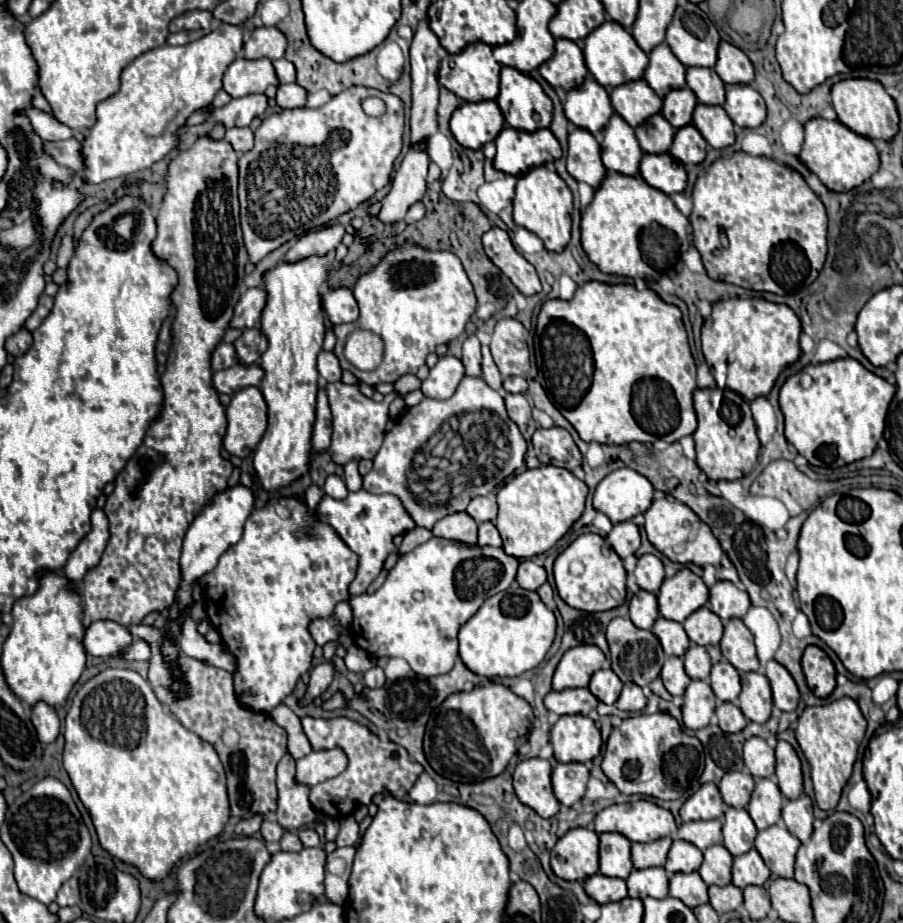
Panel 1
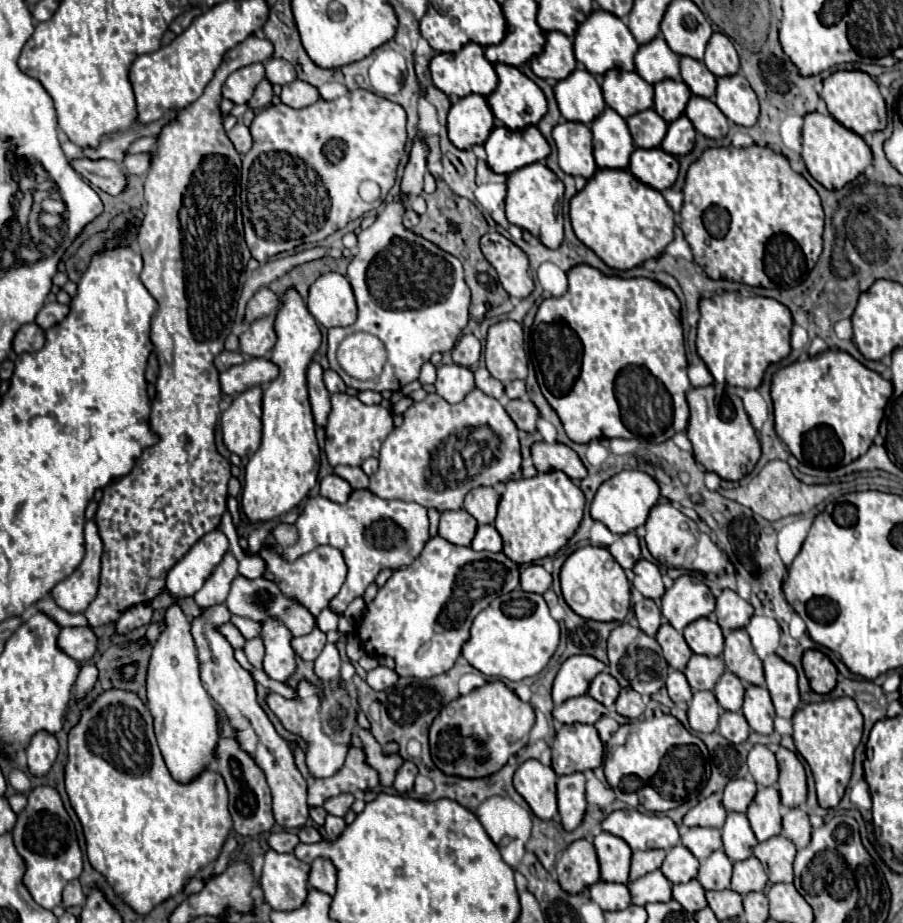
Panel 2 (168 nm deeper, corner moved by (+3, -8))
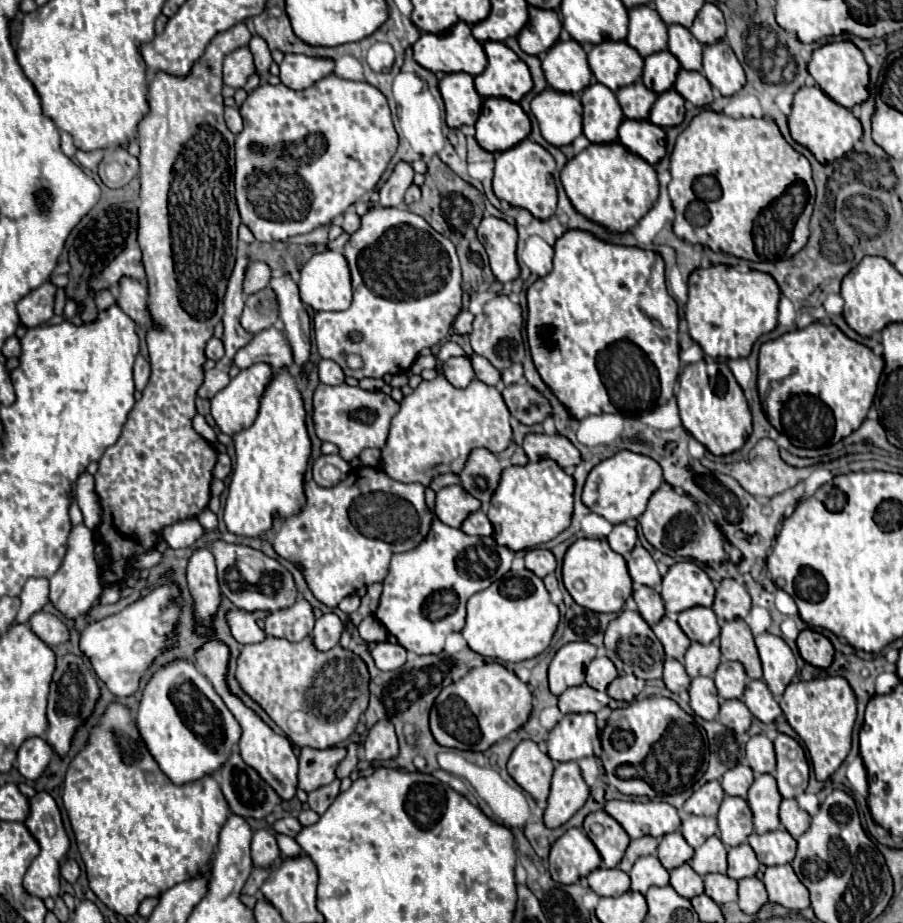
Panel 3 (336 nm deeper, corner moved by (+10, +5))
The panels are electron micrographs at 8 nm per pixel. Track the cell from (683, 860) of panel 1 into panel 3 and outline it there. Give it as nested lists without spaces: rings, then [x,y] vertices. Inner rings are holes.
[[[680,832],[664,834],[658,844],[658,860],[662,862],[662,866],[666,870],[678,868],[684,862],[692,860],[692,854],[694,854],[692,846],[684,840],[684,836]]]

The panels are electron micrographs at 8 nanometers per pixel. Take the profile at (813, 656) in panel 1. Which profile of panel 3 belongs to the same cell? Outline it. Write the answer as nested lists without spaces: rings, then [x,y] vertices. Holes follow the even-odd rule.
[[[806,628],[806,630],[802,630],[798,634],[798,640],[796,642],[798,642],[800,656],[808,664],[812,664],[816,668],[828,668],[832,664],[834,646],[832,646],[832,642],[824,634]]]

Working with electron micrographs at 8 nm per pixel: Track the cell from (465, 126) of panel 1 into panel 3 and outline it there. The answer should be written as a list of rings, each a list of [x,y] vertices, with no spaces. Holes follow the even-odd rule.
[[[466,72],[446,74],[438,88],[446,106],[446,124],[450,128],[460,128],[464,124],[474,126],[482,106],[482,96],[474,88],[474,78]]]

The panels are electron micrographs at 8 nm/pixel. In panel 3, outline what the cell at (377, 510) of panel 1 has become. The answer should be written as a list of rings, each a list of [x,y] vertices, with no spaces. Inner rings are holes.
[[[352,468],[350,474],[332,488],[322,488],[310,480],[304,484],[304,492],[306,506],[298,516],[292,516],[280,524],[272,546],[278,556],[302,566],[302,574],[310,592],[330,608],[338,606],[344,596],[354,594],[362,586],[384,582],[390,568],[390,556],[416,548],[428,536],[430,524],[434,520],[434,514],[426,506],[422,484],[398,482],[380,468]]]

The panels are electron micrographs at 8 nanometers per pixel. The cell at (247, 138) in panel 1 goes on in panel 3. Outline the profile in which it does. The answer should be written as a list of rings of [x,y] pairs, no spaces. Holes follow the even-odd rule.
[[[226,108],[224,118],[226,118],[226,124],[228,124],[232,134],[238,134],[242,130],[242,118],[240,118],[238,108]]]

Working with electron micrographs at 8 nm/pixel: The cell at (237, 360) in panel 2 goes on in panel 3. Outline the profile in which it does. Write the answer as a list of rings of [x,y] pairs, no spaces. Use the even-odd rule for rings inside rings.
[[[210,338],[208,340],[208,344],[206,344],[206,358],[210,358],[210,360],[220,360],[222,356],[224,356],[224,344],[222,344],[222,340],[218,340],[218,338]]]

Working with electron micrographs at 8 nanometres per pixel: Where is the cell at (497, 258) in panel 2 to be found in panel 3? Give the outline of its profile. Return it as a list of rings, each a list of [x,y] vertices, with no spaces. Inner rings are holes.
[[[484,216],[478,226],[478,240],[486,248],[490,268],[498,282],[512,282],[518,278],[520,268],[516,262],[518,232],[502,218]]]

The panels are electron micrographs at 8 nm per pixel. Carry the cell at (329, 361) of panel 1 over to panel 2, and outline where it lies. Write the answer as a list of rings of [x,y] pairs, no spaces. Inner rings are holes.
[[[325,369],[323,371],[323,379],[325,379],[325,387],[329,389],[329,393],[345,391],[345,383],[341,381],[341,377],[333,369]]]

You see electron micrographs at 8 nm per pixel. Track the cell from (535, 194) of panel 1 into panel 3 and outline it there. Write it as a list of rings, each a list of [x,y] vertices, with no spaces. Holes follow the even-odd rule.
[[[530,138],[522,140],[520,144],[500,152],[496,156],[496,166],[494,166],[494,194],[500,200],[506,200],[512,206],[520,206],[526,208],[534,218],[546,220],[554,214],[556,210],[556,184],[552,178],[552,172],[556,168],[556,162],[552,158],[552,154],[542,148],[540,144],[532,142]]]

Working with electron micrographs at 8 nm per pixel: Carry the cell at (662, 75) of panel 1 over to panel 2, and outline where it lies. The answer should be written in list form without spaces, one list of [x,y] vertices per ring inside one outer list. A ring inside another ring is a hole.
[[[655,37],[651,43],[639,47],[635,55],[635,71],[651,85],[665,79],[681,79],[679,57],[669,51],[669,45],[661,37]]]

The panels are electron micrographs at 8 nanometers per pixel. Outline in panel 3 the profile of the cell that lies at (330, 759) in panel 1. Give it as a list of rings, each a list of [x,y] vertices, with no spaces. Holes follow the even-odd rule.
[[[266,636],[258,644],[244,644],[238,662],[236,662],[236,680],[240,688],[262,706],[262,710],[276,722],[276,726],[282,728],[282,732],[300,748],[332,748],[344,742],[358,724],[360,714],[368,706],[368,684],[370,684],[370,672],[364,660],[354,654],[352,650],[346,650],[342,646],[334,646],[326,652],[314,650],[312,636],[306,636],[300,642],[290,642],[284,638]]]

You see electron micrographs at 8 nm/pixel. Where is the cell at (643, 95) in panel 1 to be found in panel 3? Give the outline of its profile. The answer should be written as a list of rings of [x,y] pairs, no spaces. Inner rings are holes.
[[[610,40],[590,46],[588,64],[594,78],[610,90],[638,82],[644,68],[642,56],[624,40]]]

